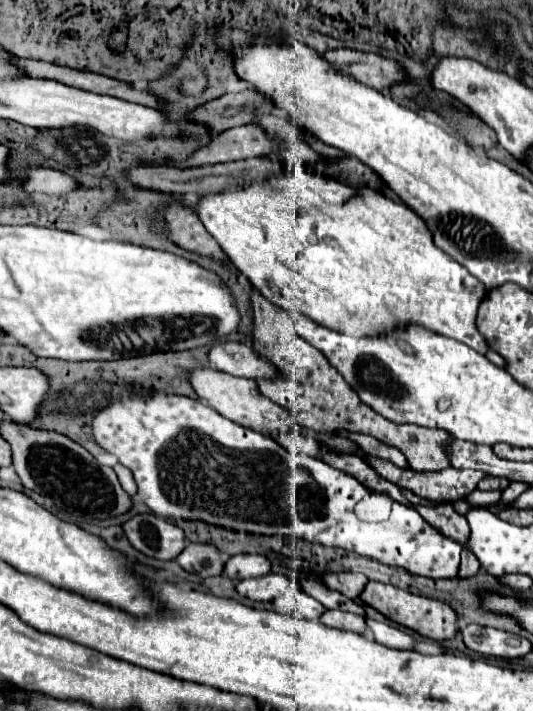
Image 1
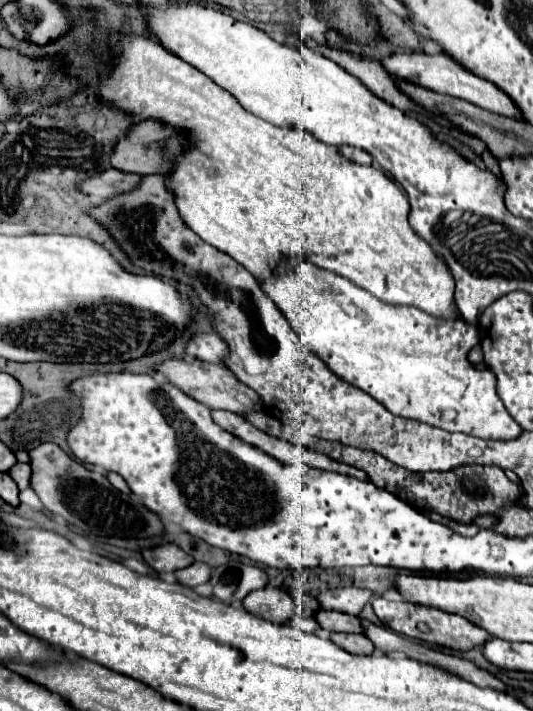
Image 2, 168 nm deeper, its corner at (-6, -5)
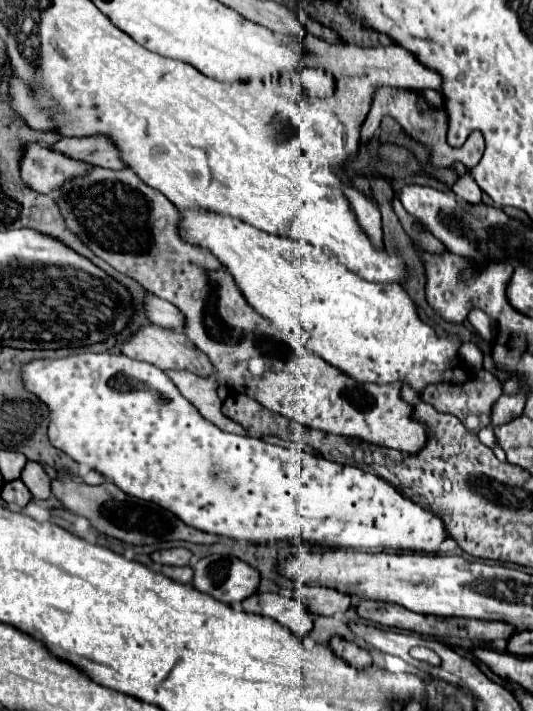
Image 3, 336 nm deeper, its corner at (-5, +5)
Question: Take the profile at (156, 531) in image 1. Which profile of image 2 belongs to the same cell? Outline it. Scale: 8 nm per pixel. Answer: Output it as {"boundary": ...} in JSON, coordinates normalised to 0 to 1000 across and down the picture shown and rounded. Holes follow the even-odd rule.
{"boundary":[[[302,767],[302,769],[291,769],[291,772],[272,772],[268,786],[295,806],[347,800],[362,792],[362,783],[351,781],[347,775],[340,775],[332,767]]]}

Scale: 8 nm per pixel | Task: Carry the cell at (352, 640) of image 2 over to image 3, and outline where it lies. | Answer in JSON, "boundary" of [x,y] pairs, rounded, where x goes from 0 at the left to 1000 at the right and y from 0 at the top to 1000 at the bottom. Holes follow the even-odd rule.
{"boundary":[[[638,893],[619,896],[619,907],[623,907],[623,913],[627,913],[627,918],[630,918],[634,924],[642,924],[653,935],[660,935],[660,938],[668,938],[668,941],[690,938],[690,935],[698,932],[698,924],[694,924],[694,918],[690,918],[687,913],[672,910],[672,907],[660,904],[660,902],[649,902],[649,899],[638,896]]]}

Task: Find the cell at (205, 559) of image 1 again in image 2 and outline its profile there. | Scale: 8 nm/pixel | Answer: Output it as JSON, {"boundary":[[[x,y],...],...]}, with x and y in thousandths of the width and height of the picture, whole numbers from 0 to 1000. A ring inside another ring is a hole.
{"boundary":[[[362,792],[362,795],[355,795],[355,797],[347,797],[347,800],[328,806],[332,817],[340,823],[351,823],[351,826],[366,826],[366,823],[388,820],[392,809],[396,809],[396,797],[385,795],[385,792]]]}

